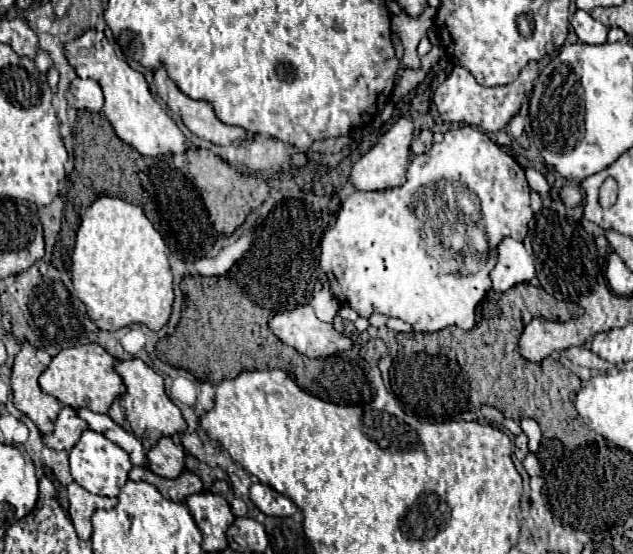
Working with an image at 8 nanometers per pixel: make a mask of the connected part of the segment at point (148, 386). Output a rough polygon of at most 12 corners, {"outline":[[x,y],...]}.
{"outline":[[141,359],[115,369],[127,391],[109,417],[145,449],[187,429],[163,377]]}

